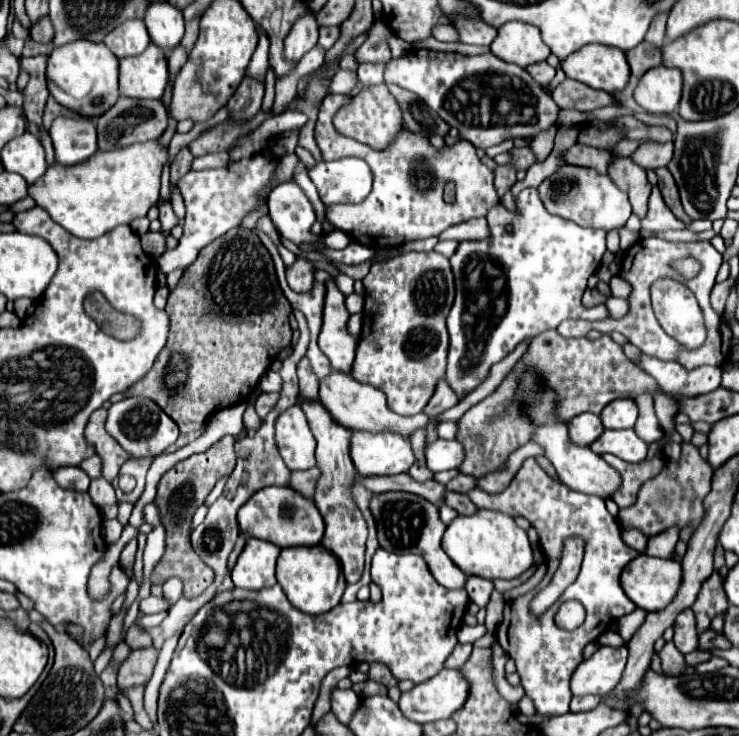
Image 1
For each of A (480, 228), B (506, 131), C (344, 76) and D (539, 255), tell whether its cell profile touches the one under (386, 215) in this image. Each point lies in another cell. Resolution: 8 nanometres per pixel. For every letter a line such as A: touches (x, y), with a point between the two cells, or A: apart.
A: touches (460, 221)
B: touches (470, 143)
C: touches (338, 93)
D: touches (491, 207)

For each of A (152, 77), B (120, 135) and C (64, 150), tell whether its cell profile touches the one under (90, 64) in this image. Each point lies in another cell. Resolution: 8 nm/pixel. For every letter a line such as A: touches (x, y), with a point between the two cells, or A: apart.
A: touches (118, 78)
B: touches (108, 109)
C: touches (85, 117)

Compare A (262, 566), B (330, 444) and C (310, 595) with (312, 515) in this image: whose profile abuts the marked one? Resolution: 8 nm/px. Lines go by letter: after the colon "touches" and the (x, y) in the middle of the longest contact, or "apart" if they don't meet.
A: touches (266, 541)
B: touches (322, 519)
C: touches (301, 546)

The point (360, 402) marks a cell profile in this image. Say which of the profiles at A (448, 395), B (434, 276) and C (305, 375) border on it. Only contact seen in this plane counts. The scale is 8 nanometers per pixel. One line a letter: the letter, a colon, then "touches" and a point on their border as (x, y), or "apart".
A: touches (428, 414)
B: touches (384, 395)
C: touches (318, 389)

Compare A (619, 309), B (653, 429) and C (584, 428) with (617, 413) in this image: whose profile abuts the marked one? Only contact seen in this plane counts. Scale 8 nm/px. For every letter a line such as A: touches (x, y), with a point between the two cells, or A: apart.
A: apart
B: touches (637, 412)
C: touches (602, 422)

